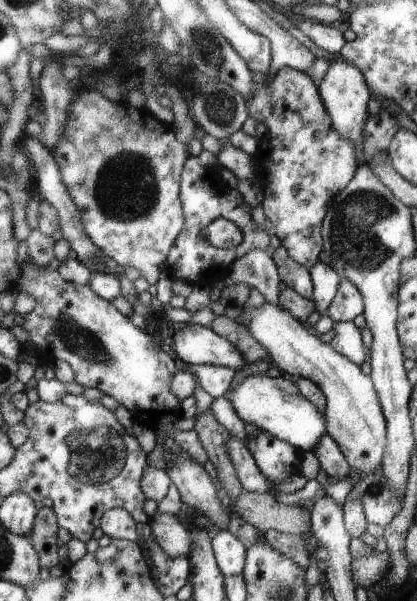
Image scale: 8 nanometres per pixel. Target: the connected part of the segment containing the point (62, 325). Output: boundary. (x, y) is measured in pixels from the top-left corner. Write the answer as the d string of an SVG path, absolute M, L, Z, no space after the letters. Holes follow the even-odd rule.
M30 261L25 262L22 270L18 291L30 293L37 300L34 310L25 316L26 321L23 327L26 329L28 341L24 344L34 347L42 358L68 362L75 374L74 382L85 389L98 389L104 395L112 396L124 408L146 408L146 410L142 410L142 418L146 418L152 412L154 414L158 412L155 435L160 434L160 432L166 434L163 443L163 455L167 466L165 470L173 466L177 452L186 453L200 466L203 466L208 457L196 431L194 429L191 431L172 429L174 422L176 422L174 410L181 404L181 401L171 391L171 380L182 367L179 362L174 361L174 358L162 351L160 344L152 335L136 327L110 301L100 298L89 286L72 284L64 280L57 270L46 270ZM166 404L174 404L172 412L164 412Z

